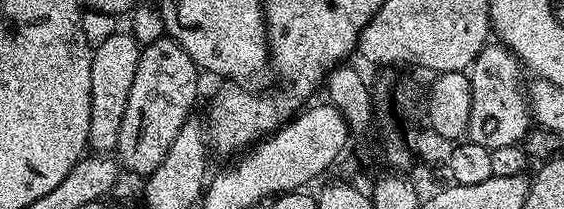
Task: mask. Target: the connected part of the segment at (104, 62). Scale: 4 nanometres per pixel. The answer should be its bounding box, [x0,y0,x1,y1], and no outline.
[88,31,142,155]

